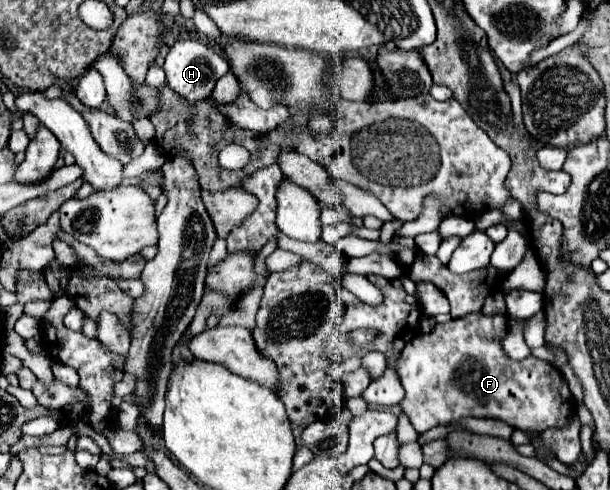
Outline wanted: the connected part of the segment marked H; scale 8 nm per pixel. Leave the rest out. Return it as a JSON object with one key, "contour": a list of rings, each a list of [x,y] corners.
{"contour":[[[178,40],[168,56],[166,56],[166,62],[164,62],[164,72],[166,72],[166,80],[168,80],[168,86],[178,92],[180,96],[188,98],[190,102],[198,102],[198,100],[204,100],[208,94],[212,94],[214,86],[216,86],[216,80],[220,76],[224,76],[226,72],[230,70],[228,62],[216,54],[210,46],[198,42],[198,40]]]}

